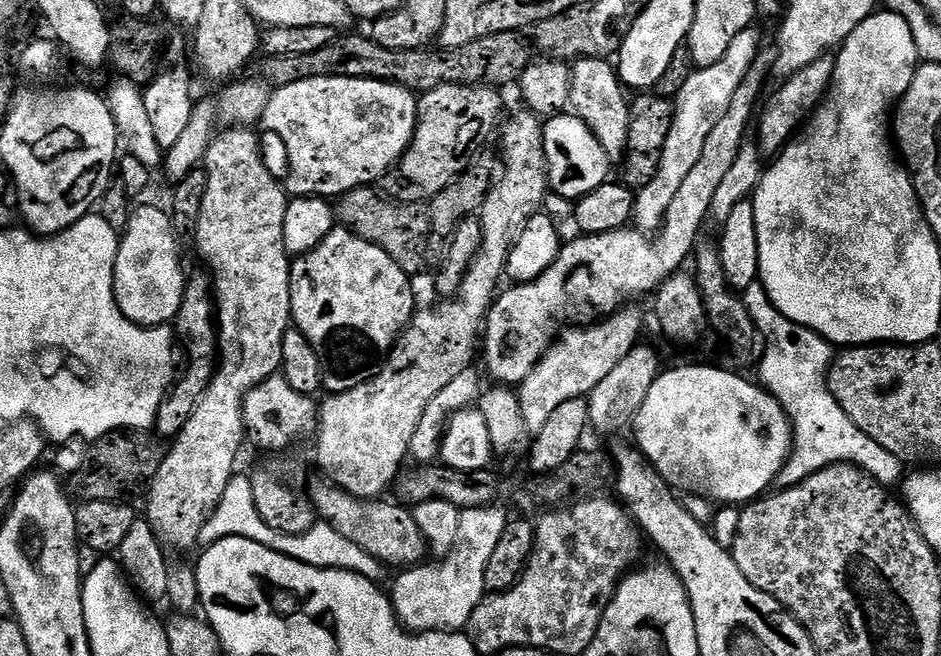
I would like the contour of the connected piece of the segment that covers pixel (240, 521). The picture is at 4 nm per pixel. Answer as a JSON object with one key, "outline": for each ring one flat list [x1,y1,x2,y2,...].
{"outline":[[233,478,228,483,222,512,223,515,213,516,207,526,206,536,209,541,222,540,227,535,241,536,315,568,341,568,347,572,356,572,362,578,378,585,383,585,389,579,390,569,388,565,378,562,378,558,370,558,370,554,366,554,366,550,362,550,362,546,354,546,354,542,342,538,342,534,338,534,338,530,334,530,332,524,317,522,310,531,301,536,284,536,281,532,270,530,270,526,266,526,266,522,262,522,262,518,254,506,254,490,251,479]]}

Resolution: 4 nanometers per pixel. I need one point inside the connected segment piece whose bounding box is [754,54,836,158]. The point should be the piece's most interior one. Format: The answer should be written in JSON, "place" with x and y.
{"place":[802,93]}

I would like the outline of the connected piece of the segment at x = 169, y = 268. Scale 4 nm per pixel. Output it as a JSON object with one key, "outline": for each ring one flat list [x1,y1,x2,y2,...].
{"outline":[[144,204,131,209,129,225,123,230,118,246,118,258,114,262,114,290,116,291,116,305,130,322,139,324,141,328,159,328,168,326,176,319,184,301,184,286,186,275,180,265,181,241,178,239,171,215,152,204]]}

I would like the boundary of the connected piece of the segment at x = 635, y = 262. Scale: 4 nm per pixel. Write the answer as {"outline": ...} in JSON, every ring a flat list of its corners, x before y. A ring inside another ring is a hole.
{"outline":[[761,51,744,75,738,90,734,90,734,98,730,98,726,114,718,118,718,126,710,130,710,138,706,138,706,146,702,146,698,162,690,174,686,174,686,182,682,182,678,194,674,194,670,210,666,210,664,215,664,223,655,233,656,241,639,230,581,234,561,247,556,261,538,279,528,284,513,283,508,286,512,288,505,287,497,295,488,312,486,335,482,340,482,360,484,356,484,368,492,382,500,386,518,386,552,347,558,336,556,327,559,324,587,325,593,319,592,308,601,312,601,317,611,317,621,311,625,302,632,302,635,296,655,293,669,276,685,267,684,259,693,255,700,227,704,219,709,219,714,194,718,194,722,178,729,172,730,166,734,166,734,158,738,158,749,137,758,112,756,102,760,95,761,98,765,95,764,83,773,68,773,53]]}

